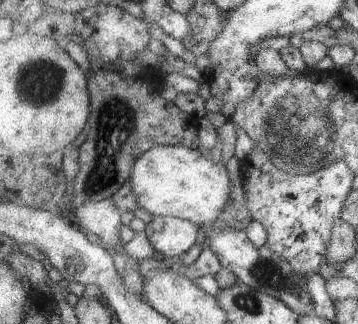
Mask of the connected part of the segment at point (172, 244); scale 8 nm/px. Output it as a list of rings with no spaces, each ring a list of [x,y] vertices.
[[[152,217],[153,220],[146,225],[145,231],[157,256],[180,256],[199,242],[201,228],[191,221],[179,217]]]

